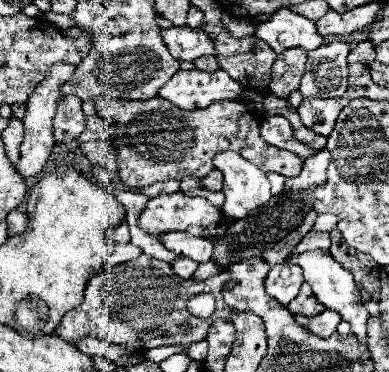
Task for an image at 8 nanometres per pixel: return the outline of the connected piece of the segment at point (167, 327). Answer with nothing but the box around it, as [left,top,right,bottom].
[55,255,215,353]

